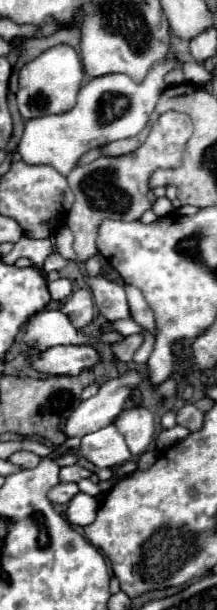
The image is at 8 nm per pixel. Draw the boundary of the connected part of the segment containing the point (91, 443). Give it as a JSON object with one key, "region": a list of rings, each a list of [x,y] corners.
{"region":[[[115,425],[85,435],[81,439],[79,453],[95,467],[109,467],[109,469],[119,467],[133,457],[123,435],[115,429]]]}

